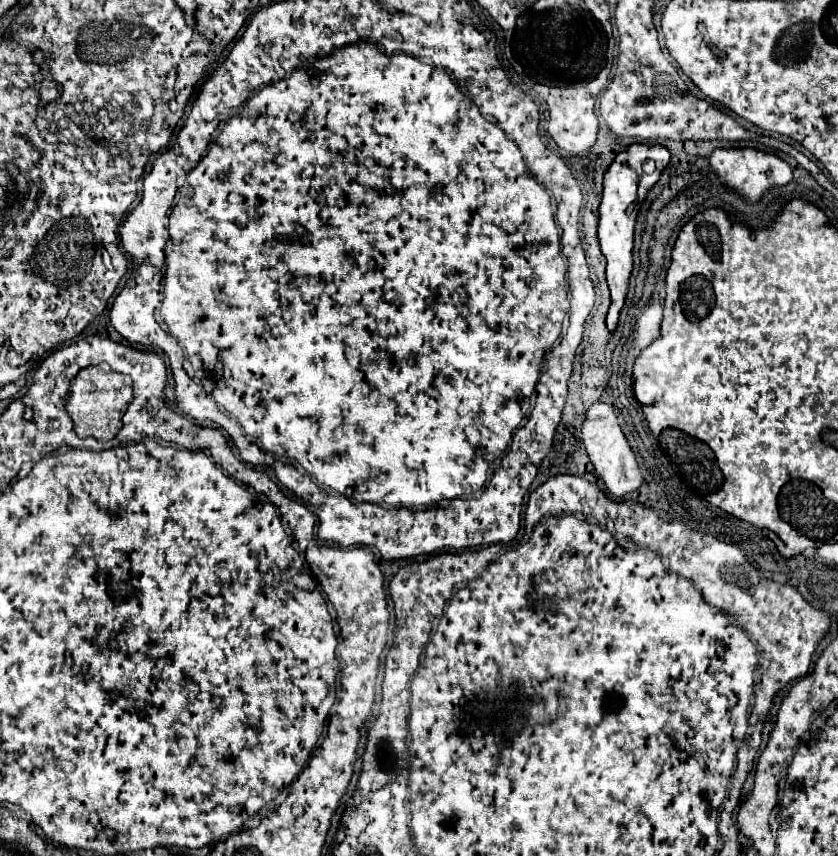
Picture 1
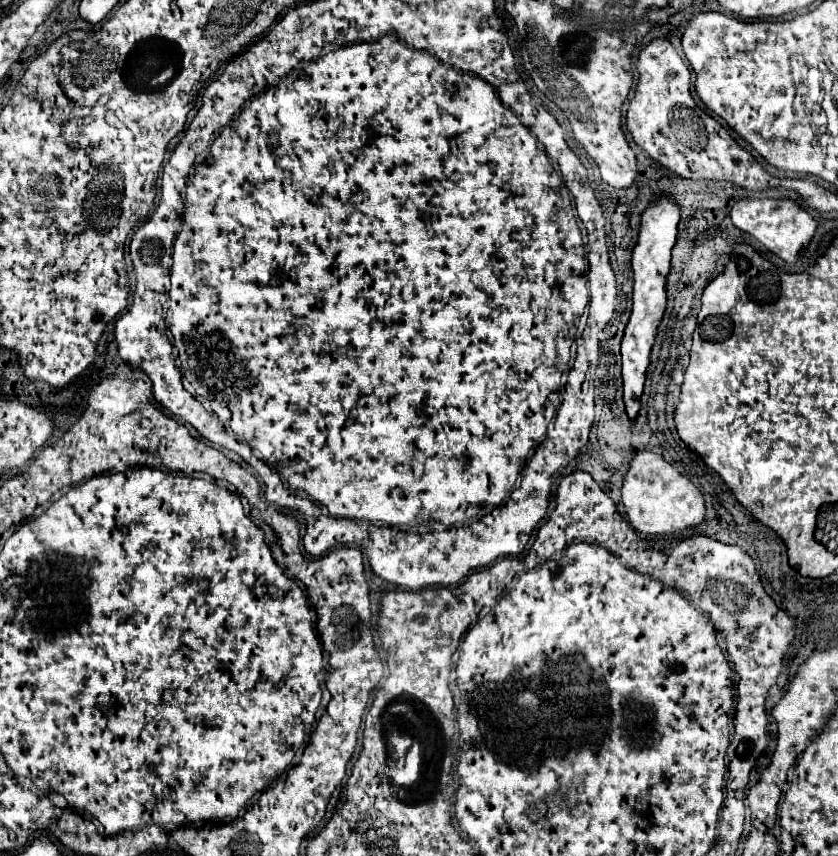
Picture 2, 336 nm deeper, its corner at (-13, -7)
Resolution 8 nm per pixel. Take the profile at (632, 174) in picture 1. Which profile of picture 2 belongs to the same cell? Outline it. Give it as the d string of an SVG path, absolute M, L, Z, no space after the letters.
M662 195L652 203L640 223L640 237L632 251L632 269L634 269L634 307L630 321L622 339L622 379L624 379L624 403L626 413L634 421L640 411L640 395L644 391L646 369L650 365L650 351L658 333L658 325L666 311L666 277L670 273L670 253L678 237L680 209L672 197Z

